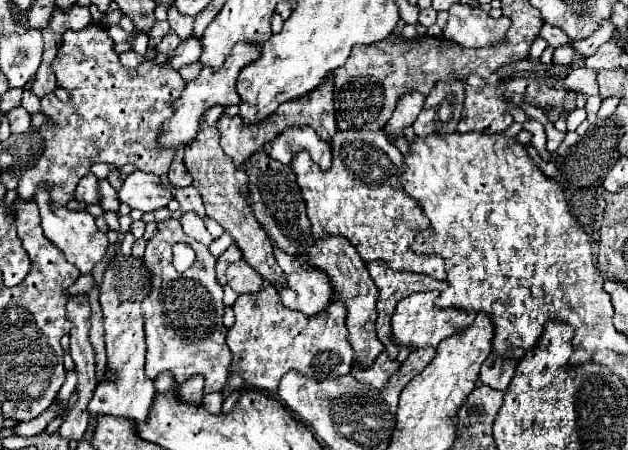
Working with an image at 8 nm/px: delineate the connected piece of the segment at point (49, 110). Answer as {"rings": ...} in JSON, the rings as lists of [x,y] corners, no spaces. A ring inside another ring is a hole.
{"rings":[[[89,24],[83,30],[67,30],[63,34],[59,52],[51,64],[55,76],[57,76],[57,86],[69,90],[71,100],[69,102],[59,102],[55,94],[45,94],[41,98],[41,112],[47,114],[55,126],[41,127],[41,135],[44,141],[43,154],[39,162],[25,170],[19,178],[17,184],[17,194],[21,200],[35,200],[35,192],[41,186],[47,186],[47,192],[51,196],[53,206],[65,206],[69,200],[73,200],[73,192],[77,182],[89,172],[89,166],[95,162],[105,162],[111,166],[123,166],[123,164],[133,164],[141,172],[151,172],[157,176],[165,176],[169,170],[169,164],[173,160],[173,150],[155,150],[157,142],[157,130],[169,114],[173,114],[173,102],[181,96],[185,82],[179,76],[177,70],[169,70],[165,64],[153,64],[143,62],[137,68],[125,68],[119,62],[117,52],[113,50],[113,40],[107,34],[107,30]]]}

